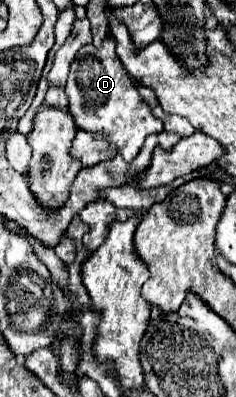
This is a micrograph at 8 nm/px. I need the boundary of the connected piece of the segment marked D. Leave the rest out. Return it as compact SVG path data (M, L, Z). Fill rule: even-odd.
M111 37L103 41L101 49L95 45L81 47L77 61L71 65L65 91L75 125L83 131L103 135L113 147L117 147L127 163L137 157L147 135L163 131L163 121L153 117L151 107L141 99L135 81L129 77L125 65L115 53L115 39Z

